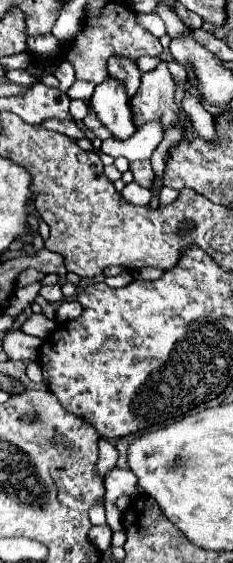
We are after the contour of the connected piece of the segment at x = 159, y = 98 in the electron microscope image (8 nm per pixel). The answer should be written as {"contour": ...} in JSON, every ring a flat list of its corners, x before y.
{"contour":[[165,63,155,71,143,73,141,87,131,99,133,123,141,129,149,121,161,121,163,131,181,121,181,105,175,103,175,83]]}

